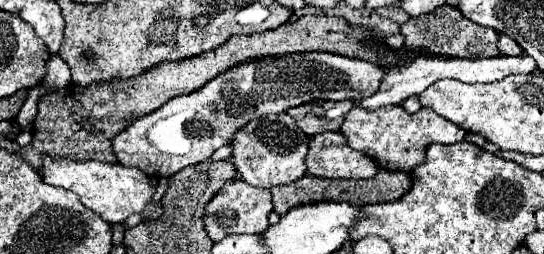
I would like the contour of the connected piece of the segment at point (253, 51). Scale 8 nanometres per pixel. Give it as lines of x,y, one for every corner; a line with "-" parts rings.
301,16
295,22
285,22
275,30
267,30
261,34
249,34
249,36
233,36
229,44
219,46
217,50
199,54
195,58
187,58
181,62
163,62
155,68
151,68
145,74
139,74
131,80
109,80
101,84
91,84
87,88
69,84
63,90
51,92
47,96
41,96
39,100
39,112
33,122
33,140
23,150
17,150
19,156
25,158
27,164
31,164
35,170
41,168
43,154
49,156
61,156
71,160
101,160
115,164
117,156
113,152
111,140
123,132
131,122
137,118
155,112
163,104
167,104
175,96
191,94
203,84
207,84
211,78
221,74
225,68
231,68
235,64
259,58
259,56
275,56
275,54
287,54
287,52
333,52
341,56
351,58
363,58
367,62
385,66
387,60
397,62
397,56
415,58
419,52
409,52
407,48
391,50
387,58
383,58
379,52
373,52
365,48
365,40
373,40
373,36
361,28
349,26
343,18
331,18
331,16

